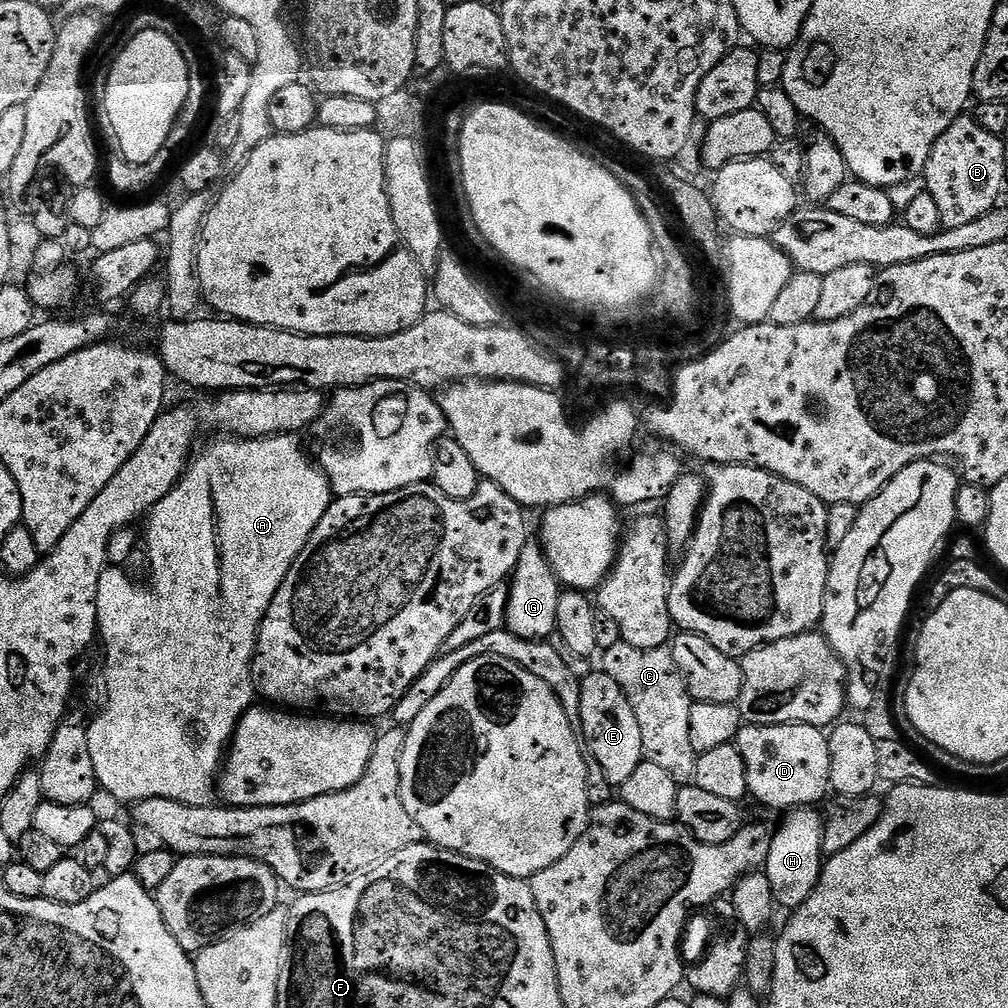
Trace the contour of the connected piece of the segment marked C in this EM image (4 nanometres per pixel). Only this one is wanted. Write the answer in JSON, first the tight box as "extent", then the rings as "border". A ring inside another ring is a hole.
{"extent":[600,642,698,786],"border":[[[622,642],[604,652],[600,659],[601,669],[622,687],[638,718],[644,760],[654,762],[671,773],[676,784],[686,786],[692,783],[698,755],[689,740],[690,710],[694,702],[674,662],[671,649],[665,646],[644,651]]]}

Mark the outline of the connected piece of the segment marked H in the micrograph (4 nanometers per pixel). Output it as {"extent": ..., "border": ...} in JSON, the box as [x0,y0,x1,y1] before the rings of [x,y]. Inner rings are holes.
{"extent":[762,807,825,910],"border":[[[815,807],[794,808],[780,824],[780,829],[772,832],[772,845],[768,855],[768,863],[762,871],[770,878],[770,890],[774,890],[774,898],[781,909],[795,910],[810,898],[820,880],[820,869],[825,859],[822,838],[824,822],[821,813]]]}

